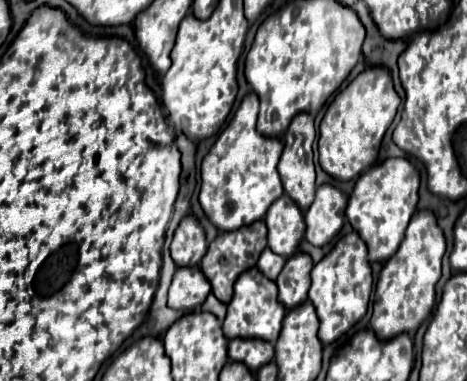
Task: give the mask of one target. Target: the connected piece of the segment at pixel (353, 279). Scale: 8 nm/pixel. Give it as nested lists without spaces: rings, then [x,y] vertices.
[[[352,231],[340,237],[334,249],[312,269],[312,287],[308,291],[308,299],[314,303],[320,317],[318,337],[324,345],[336,341],[342,333],[346,333],[354,323],[364,317],[372,288],[373,275],[371,264],[368,263],[366,243],[356,231]]]

